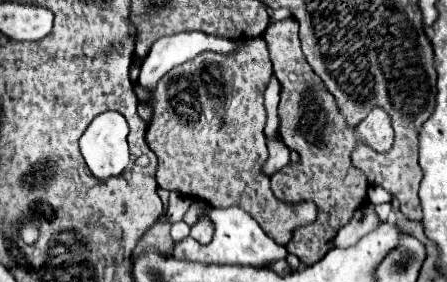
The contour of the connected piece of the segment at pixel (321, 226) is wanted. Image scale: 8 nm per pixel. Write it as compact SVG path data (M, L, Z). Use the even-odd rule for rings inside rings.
M285 18L273 22L265 34L275 76L281 82L281 102L279 102L279 120L281 120L281 140L301 154L299 164L289 164L283 170L271 176L273 194L287 202L315 202L317 220L299 226L293 232L293 238L287 244L287 252L299 256L299 260L307 266L321 260L331 248L329 242L337 234L339 226L343 226L351 214L365 202L367 198L367 180L359 170L351 166L353 148L363 142L373 150L391 150L393 146L393 128L389 116L375 108L369 114L369 120L359 122L357 126L349 126L335 104L333 94L325 88L323 80L307 66L305 54L299 42L299 24L295 18Z

